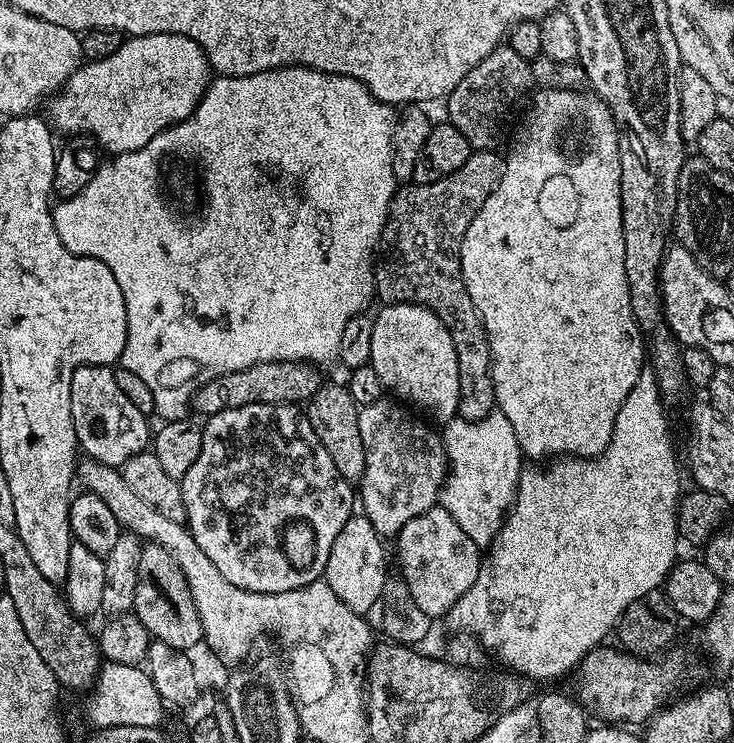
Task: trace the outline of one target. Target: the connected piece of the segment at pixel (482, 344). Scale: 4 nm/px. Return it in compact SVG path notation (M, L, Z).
M476 150L473 151L470 158L466 158L466 162L462 162L462 166L458 166L458 170L454 170L454 174L450 174L446 178L442 178L438 182L430 182L429 184L405 183L403 186L397 187L392 201L388 207L388 217L384 223L384 228L380 232L380 243L378 245L378 259L374 264L374 279L376 282L375 295L384 299L385 305L389 304L420 304L424 308L428 308L437 318L439 318L446 326L446 330L450 330L450 338L454 342L454 354L458 354L458 386L460 387L460 406L458 416L461 420L469 422L486 418L497 407L496 395L494 394L494 378L492 377L492 351L488 345L488 335L484 329L484 323L480 320L479 314L476 313L474 302L470 298L470 294L466 290L466 282L462 278L462 270L460 269L460 247L462 246L462 238L466 234L466 230L470 226L470 222L474 218L474 214L478 214L478 210L482 206L482 202L486 202L486 198L490 198L490 194L498 186L498 182L504 173L504 161L501 153L496 150Z

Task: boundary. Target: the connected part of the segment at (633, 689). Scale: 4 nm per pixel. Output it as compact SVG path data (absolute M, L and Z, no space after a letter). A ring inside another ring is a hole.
M608 647L592 648L587 652L576 665L574 677L576 676L577 697L575 696L575 699L585 709L597 704L601 714L612 719L609 721L643 725L651 720L666 702L671 701L677 695L675 692L692 676L687 662L680 656L665 655L663 657L665 660L661 664L655 664L652 661L655 659L634 656L631 652L621 650L619 647L616 647L617 649Z

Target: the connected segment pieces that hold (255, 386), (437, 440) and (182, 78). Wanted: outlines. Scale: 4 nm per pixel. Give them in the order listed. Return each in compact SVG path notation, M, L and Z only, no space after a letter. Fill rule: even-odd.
M271 360L250 366L246 370L234 370L230 374L222 374L206 382L192 397L191 407L201 412L201 417L207 418L234 406L247 404L279 404L292 402L297 398L296 392L301 392L304 398L311 397L318 387L317 369L304 362L295 360Z
M381 398L378 402L370 402L369 404L363 405L360 408L360 413L358 414L358 431L362 433L362 446L366 450L366 466L364 467L364 477L358 481L358 504L362 507L362 515L370 521L374 526L374 530L377 532L381 538L392 538L395 537L396 533L399 532L400 528L406 522L410 522L410 518L418 518L418 514L426 514L426 510L437 507L440 490L444 486L444 478L448 475L448 455L444 449L444 442L441 433L435 432L431 428L433 425L431 423L423 424L418 417L415 416L417 413L415 411L409 410L403 403L397 402L392 398Z
M165 32L149 36L129 36L118 50L114 50L114 54L101 60L81 63L76 73L47 101L47 115L50 117L51 127L57 133L87 134L102 148L104 144L108 154L133 152L150 142L150 138L158 135L160 129L190 116L203 98L209 83L208 58L202 46L198 46L198 42L190 37Z

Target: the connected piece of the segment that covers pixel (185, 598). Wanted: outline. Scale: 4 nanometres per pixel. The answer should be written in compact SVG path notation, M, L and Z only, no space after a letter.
M151 542L145 543L140 549L132 612L140 619L142 626L146 626L149 637L166 642L166 646L192 650L196 643L199 645L203 641L202 622L198 618L188 580L171 554Z

